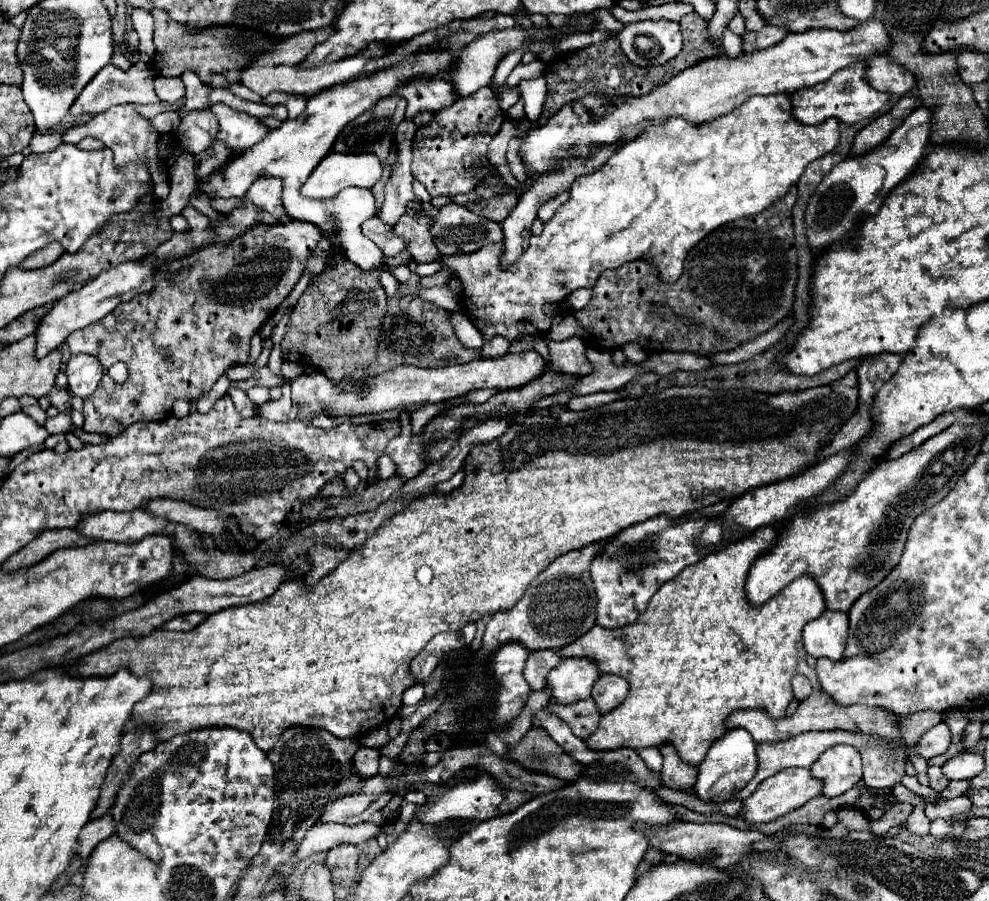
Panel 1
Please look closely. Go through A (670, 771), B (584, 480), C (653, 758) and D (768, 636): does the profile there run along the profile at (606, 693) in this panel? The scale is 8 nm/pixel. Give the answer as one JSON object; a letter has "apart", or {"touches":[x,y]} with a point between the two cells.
{"A":"apart","B":"apart","C":"apart","D":{"touches":[626,695]}}

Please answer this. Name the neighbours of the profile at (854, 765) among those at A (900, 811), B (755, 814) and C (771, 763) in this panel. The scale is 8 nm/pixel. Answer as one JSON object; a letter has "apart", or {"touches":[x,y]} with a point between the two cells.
{"A":"apart","B":{"touches":[817,779]},"C":{"touches":[834,748]}}

